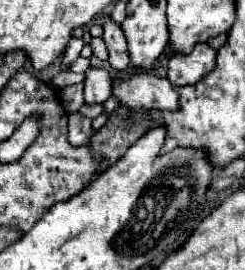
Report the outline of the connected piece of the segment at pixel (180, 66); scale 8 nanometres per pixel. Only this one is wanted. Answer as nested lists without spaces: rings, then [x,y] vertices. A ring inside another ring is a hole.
[[[198,44],[190,54],[172,54],[168,60],[168,80],[174,86],[196,84],[214,68],[216,50],[208,44]]]

